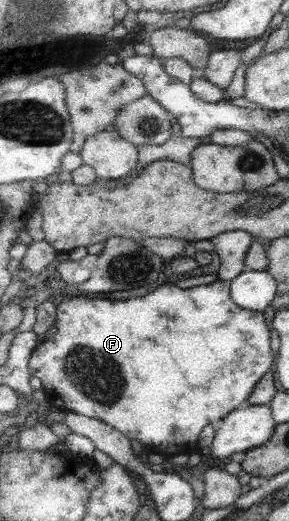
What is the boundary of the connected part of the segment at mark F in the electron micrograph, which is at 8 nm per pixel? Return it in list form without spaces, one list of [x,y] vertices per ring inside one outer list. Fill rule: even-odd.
[[[170,279],[152,292],[146,293],[139,299],[129,298],[129,301],[113,301],[109,299],[92,299],[87,301],[80,294],[74,294],[68,301],[58,306],[58,331],[50,339],[38,345],[30,359],[30,372],[33,377],[40,379],[47,401],[61,410],[69,410],[91,419],[101,419],[122,431],[129,439],[136,439],[145,445],[146,449],[164,456],[191,455],[199,447],[201,433],[207,425],[216,426],[230,411],[237,408],[239,403],[251,395],[259,378],[271,367],[273,355],[269,351],[269,329],[263,321],[262,312],[239,308],[230,295],[230,282],[215,281],[212,284],[193,286],[192,288],[177,287]]]

